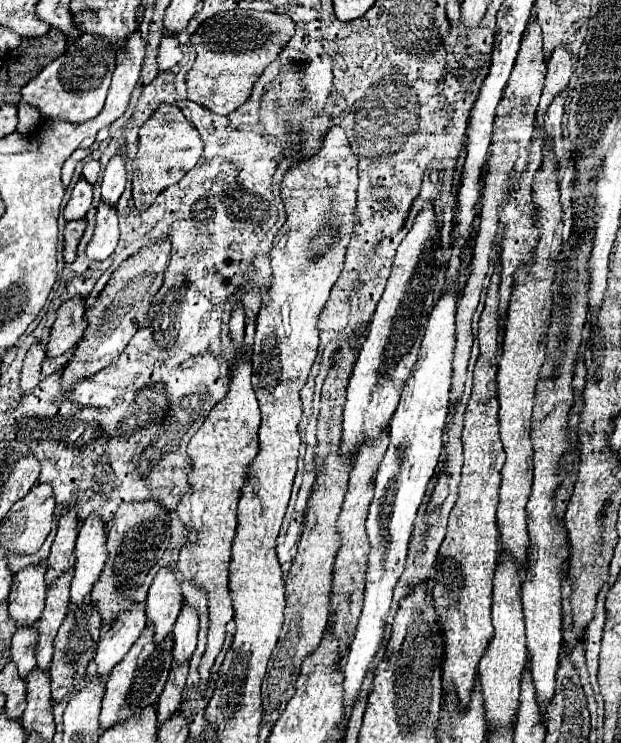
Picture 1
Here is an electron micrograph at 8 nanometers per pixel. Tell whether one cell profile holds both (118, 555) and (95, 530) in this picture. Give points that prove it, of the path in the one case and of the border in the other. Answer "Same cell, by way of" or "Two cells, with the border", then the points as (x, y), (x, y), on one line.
Two cells, with the border (90, 596), (91, 589), (97, 582), (108, 557), (108, 551), (106, 550), (108, 523)

